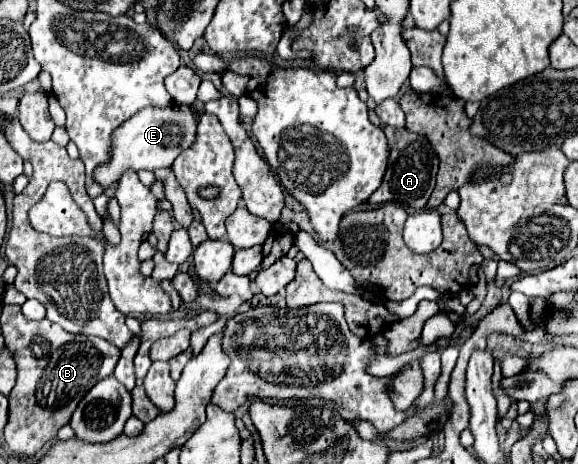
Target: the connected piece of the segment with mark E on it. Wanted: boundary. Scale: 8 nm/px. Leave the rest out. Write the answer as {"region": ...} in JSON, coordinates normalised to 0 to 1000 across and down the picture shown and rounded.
{"region":[[[296,224],[292,233],[247,233],[234,250],[227,250],[202,284],[196,284],[196,336],[189,353],[178,353],[164,371],[164,388],[175,401],[192,401],[206,388],[216,362],[230,366],[272,366],[272,362],[296,362],[299,345],[327,319],[341,297],[341,259],[327,228]]]}

